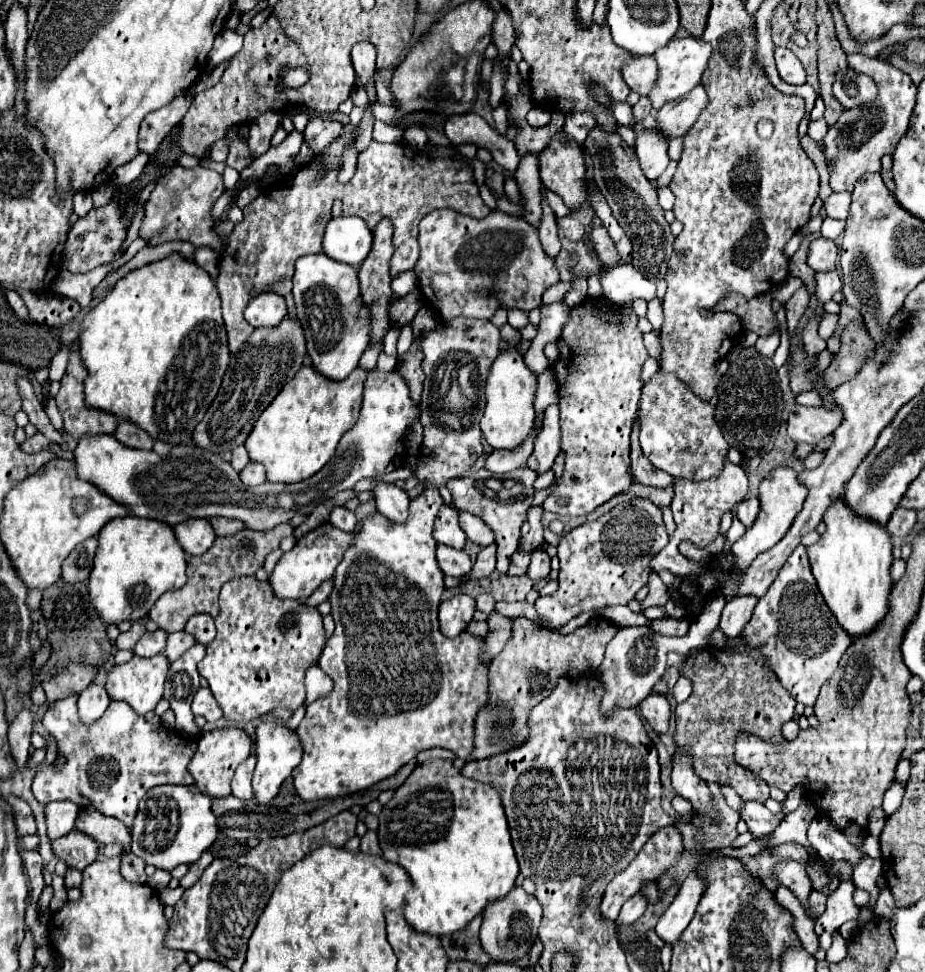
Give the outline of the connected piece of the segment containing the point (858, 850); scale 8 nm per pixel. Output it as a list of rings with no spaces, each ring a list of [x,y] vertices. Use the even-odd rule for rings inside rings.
[[[816,817],[808,827],[808,841],[818,849],[820,859],[834,863],[846,861],[850,867],[856,867],[864,857],[878,859],[880,857],[880,843],[878,837],[866,835],[862,845],[850,843],[832,823],[824,817]]]

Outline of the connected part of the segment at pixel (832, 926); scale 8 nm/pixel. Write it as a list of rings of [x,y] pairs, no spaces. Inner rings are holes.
[[[842,881],[840,887],[827,897],[826,911],[815,921],[815,932],[824,951],[828,951],[832,945],[832,933],[838,931],[840,925],[846,923],[848,919],[858,917],[858,907],[852,899],[852,893],[854,883]]]

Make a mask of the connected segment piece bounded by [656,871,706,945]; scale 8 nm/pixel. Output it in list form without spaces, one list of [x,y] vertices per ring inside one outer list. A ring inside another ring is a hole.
[[[692,871],[684,879],[684,883],[678,889],[678,895],[674,897],[674,901],[670,903],[670,907],[666,909],[666,913],[660,917],[660,921],[656,925],[656,933],[666,943],[674,945],[680,939],[682,931],[692,921],[692,915],[696,911],[696,903],[704,895],[704,887],[706,887],[706,879],[700,877],[700,873]]]

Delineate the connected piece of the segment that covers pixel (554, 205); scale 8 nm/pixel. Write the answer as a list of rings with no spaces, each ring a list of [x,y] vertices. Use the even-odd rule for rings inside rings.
[[[545,190],[545,197],[558,218],[570,214],[570,209],[565,205],[562,198],[550,190]]]

